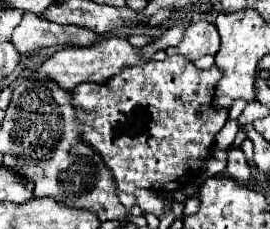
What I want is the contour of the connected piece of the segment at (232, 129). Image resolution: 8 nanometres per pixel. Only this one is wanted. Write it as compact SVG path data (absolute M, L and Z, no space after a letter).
M228 120L224 127L218 132L214 140L214 148L224 150L229 147L239 131L236 120Z

